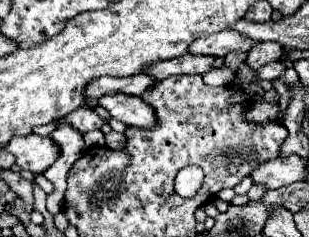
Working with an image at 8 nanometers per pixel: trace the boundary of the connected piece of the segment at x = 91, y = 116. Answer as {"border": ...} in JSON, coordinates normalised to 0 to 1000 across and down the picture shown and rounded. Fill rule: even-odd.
{"border":[[[256,451],[249,468],[223,477],[204,502],[223,527],[236,527],[243,544],[256,544],[256,561],[275,561],[275,553],[294,553],[294,544],[327,544],[346,519],[333,494],[320,494],[301,460],[282,460],[282,451]]]}

